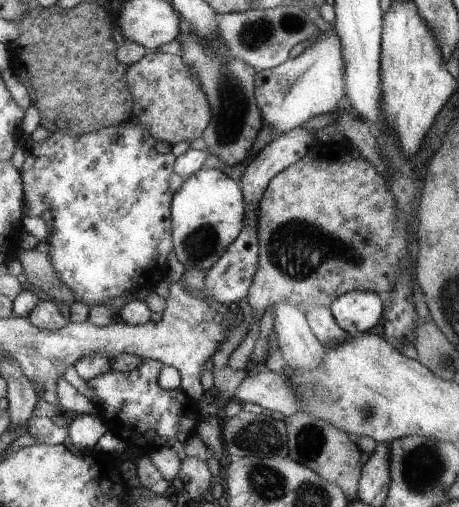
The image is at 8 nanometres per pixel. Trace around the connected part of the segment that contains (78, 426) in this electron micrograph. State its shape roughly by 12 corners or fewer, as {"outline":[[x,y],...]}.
{"outline":[[81,414],[67,428],[78,451],[89,452],[111,427]]}

